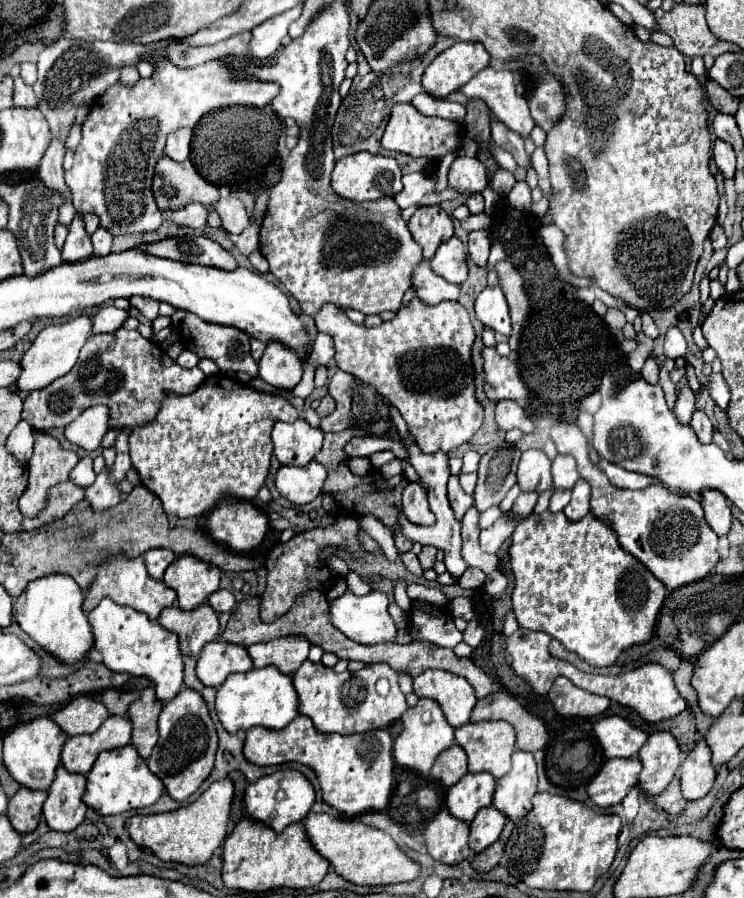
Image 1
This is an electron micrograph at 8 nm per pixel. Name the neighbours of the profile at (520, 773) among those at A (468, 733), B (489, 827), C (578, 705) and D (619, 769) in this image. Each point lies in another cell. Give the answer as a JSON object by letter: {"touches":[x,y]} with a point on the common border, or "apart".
{"A":{"touches":[510,767]},"B":{"touches":[500,811]},"C":"apart","D":"apart"}

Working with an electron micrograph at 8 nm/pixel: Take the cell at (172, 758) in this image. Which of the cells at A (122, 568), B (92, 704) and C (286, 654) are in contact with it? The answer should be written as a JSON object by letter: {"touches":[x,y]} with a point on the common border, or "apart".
{"A":"apart","B":"apart","C":"apart"}

